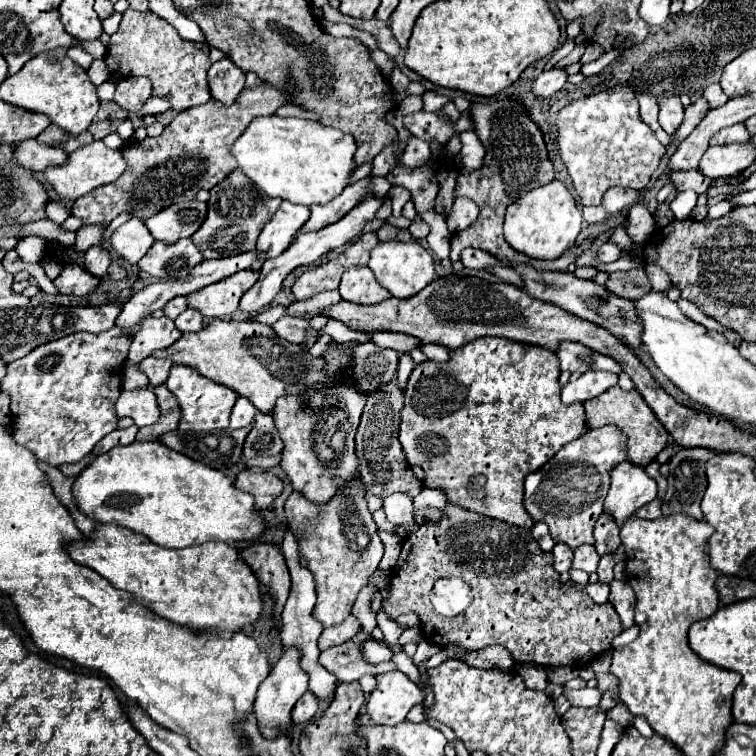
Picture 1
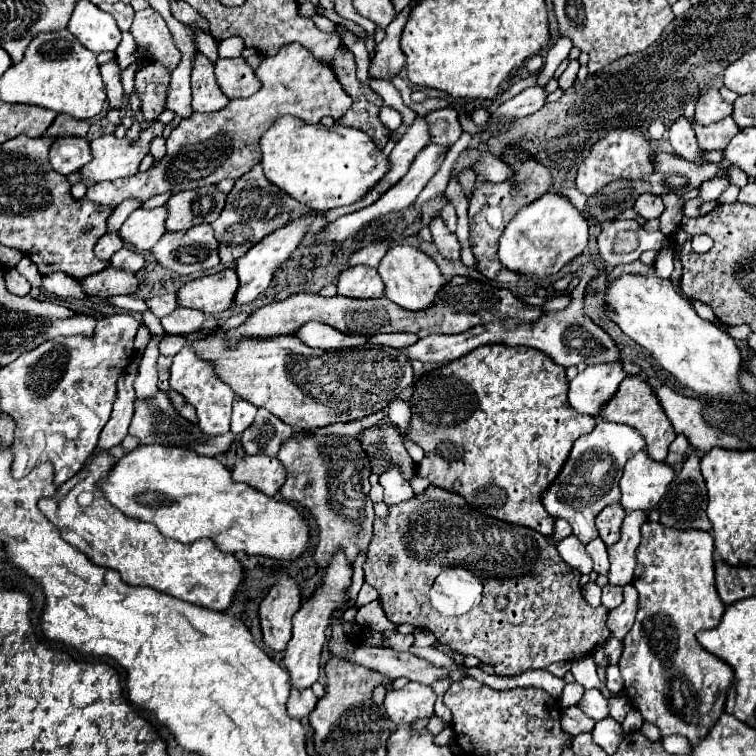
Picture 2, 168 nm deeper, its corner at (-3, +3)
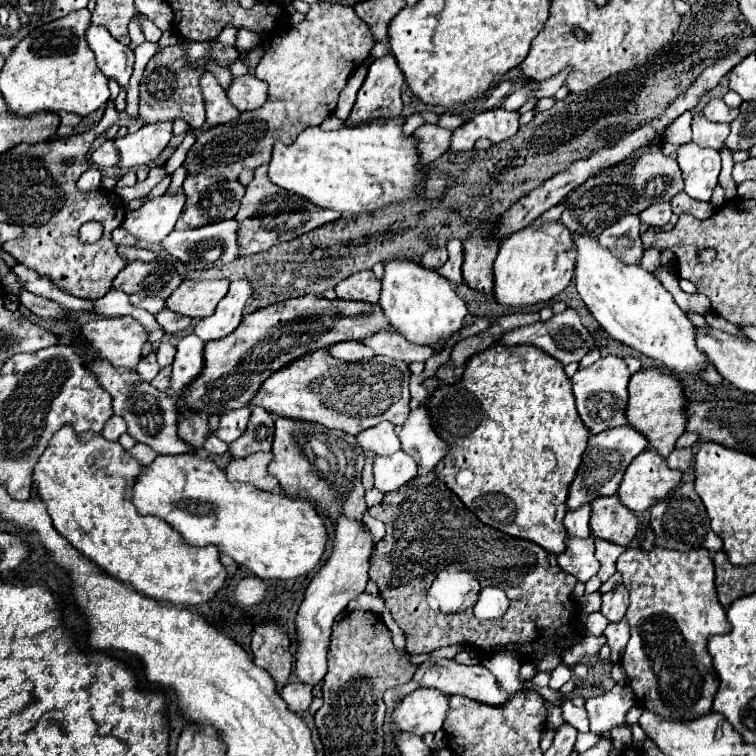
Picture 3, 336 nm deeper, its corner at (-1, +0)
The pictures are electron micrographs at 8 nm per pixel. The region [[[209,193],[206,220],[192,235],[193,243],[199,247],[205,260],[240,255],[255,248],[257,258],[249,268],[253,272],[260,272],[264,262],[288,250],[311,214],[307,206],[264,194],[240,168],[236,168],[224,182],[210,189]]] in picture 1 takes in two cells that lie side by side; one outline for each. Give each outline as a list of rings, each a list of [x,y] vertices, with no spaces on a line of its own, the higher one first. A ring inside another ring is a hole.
[[[236,168],[231,175],[228,175],[227,179],[224,179],[224,182],[218,183],[210,189],[209,193],[210,200],[207,201],[206,220],[191,237],[205,260],[253,251],[262,229],[278,211],[280,204],[283,203],[280,198],[273,198],[264,194],[264,191],[260,190],[240,168]]]
[[[283,200],[278,211],[262,229],[257,239],[257,258],[250,265],[249,271],[260,272],[264,262],[278,257],[294,242],[297,233],[305,227],[311,209]]]

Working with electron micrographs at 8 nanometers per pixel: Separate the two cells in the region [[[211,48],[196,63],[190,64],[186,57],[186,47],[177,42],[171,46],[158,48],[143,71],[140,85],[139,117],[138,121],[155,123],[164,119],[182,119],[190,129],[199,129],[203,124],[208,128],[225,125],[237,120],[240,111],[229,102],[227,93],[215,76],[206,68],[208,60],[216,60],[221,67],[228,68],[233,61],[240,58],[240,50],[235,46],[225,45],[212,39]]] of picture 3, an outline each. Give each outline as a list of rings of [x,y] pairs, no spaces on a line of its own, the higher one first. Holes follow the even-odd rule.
[[[212,39],[211,48],[196,63],[190,64],[186,57],[186,47],[177,42],[171,46],[158,48],[157,53],[151,57],[143,71],[140,85],[139,117],[138,121],[155,123],[164,119],[182,119],[190,129],[199,129],[206,124],[206,109],[200,79],[204,72],[208,72],[206,64],[208,60],[216,60],[221,67],[228,68],[233,61],[240,58],[240,50],[235,46],[225,45]]]
[[[204,72],[200,79],[202,99],[206,109],[206,124],[208,128],[225,125],[237,120],[241,115],[240,111],[229,102],[227,93],[215,76],[210,72]]]

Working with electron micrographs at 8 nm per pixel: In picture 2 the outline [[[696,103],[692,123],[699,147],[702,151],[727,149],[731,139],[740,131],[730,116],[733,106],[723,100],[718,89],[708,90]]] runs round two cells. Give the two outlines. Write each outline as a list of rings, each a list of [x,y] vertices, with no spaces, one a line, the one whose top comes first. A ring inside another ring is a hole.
[[[718,89],[708,90],[696,100],[695,115],[692,123],[698,126],[707,126],[719,122],[733,113],[733,106],[720,96]]]
[[[730,115],[707,126],[694,125],[697,143],[702,151],[727,149],[727,145],[739,131],[739,126]]]

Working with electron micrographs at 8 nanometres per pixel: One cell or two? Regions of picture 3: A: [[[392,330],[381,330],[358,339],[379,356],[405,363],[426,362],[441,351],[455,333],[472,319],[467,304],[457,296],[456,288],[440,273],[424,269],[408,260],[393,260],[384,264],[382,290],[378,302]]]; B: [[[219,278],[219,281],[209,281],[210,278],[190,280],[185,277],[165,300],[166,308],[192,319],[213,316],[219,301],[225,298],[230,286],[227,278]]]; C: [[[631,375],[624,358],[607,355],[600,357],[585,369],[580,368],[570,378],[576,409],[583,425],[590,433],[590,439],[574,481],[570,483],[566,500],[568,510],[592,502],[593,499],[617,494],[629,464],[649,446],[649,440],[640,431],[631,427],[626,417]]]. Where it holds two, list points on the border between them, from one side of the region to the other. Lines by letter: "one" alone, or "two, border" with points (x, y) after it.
A: two, border (392, 330), (402, 334), (411, 342), (427, 346), (434, 355)
B: one
C: two, border (627, 424), (613, 426), (590, 436)

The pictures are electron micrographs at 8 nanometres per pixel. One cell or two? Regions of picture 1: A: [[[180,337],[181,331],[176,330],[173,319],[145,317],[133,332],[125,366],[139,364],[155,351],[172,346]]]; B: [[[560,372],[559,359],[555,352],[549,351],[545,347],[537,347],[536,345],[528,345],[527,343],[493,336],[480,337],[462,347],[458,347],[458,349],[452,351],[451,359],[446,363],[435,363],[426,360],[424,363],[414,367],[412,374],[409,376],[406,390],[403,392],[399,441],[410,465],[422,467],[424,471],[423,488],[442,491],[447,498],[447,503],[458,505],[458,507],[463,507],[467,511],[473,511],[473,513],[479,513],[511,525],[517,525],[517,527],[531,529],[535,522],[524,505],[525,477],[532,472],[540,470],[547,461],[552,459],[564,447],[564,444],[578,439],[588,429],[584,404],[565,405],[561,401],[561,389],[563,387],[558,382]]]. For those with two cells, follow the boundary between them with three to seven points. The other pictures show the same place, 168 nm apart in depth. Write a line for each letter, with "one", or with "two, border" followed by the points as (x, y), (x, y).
A: one
B: one

